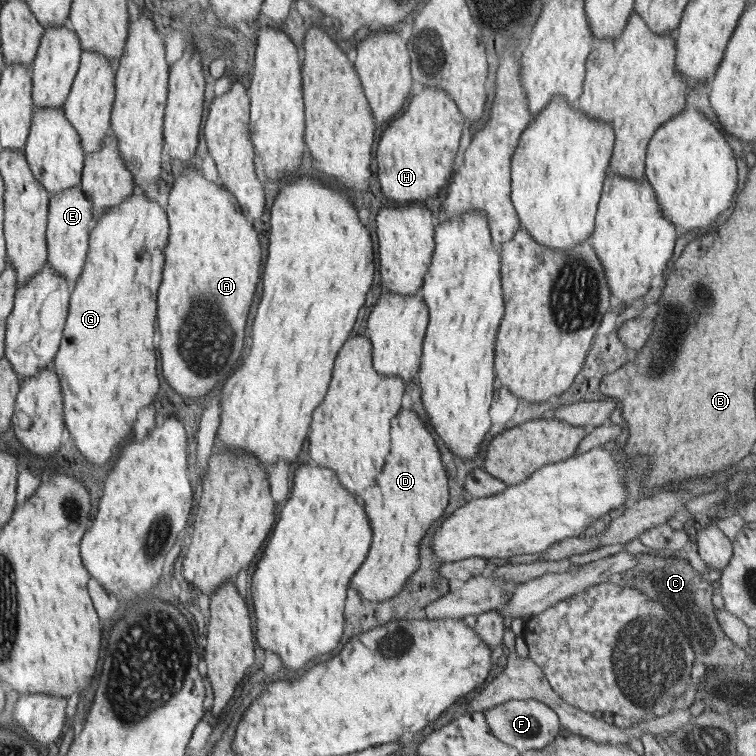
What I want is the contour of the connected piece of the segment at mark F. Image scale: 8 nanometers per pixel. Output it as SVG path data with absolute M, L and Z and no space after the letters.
M533 698L509 699L504 704L484 709L483 713L490 727L490 734L519 751L540 750L548 746L557 738L562 727L557 711L545 702Z

